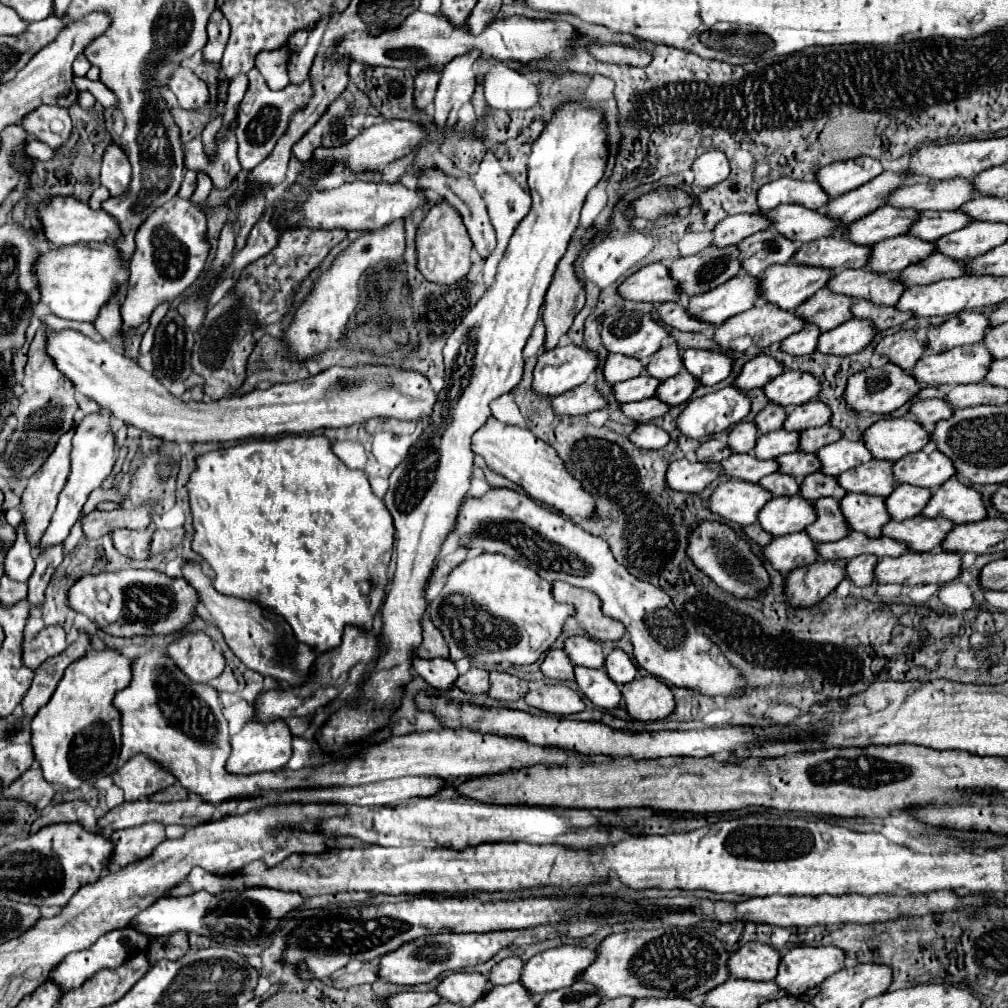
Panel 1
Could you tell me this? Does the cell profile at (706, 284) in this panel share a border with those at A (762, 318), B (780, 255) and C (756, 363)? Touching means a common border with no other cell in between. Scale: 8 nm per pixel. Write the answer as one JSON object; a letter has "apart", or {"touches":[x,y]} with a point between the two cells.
{"A":"apart","B":{"touches":[740,257]},"C":"apart"}

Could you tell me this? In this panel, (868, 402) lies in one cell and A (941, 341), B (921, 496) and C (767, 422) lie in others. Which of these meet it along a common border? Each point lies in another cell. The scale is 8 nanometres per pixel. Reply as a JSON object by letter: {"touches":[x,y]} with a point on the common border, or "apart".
{"A":"apart","B":"apart","C":"apart"}

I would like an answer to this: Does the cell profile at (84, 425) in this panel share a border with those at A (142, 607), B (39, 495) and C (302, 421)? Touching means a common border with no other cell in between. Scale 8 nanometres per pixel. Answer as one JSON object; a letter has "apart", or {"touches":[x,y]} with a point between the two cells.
{"A":"apart","B":{"touches":[61,490]},"C":{"touches":[106,409]}}

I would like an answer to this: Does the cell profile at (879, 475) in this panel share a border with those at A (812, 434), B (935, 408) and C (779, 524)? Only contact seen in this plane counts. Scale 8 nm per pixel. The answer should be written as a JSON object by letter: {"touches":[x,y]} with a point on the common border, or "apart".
{"A":"apart","B":"apart","C":"apart"}

